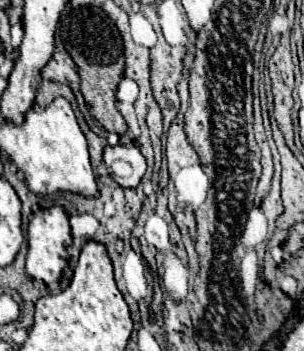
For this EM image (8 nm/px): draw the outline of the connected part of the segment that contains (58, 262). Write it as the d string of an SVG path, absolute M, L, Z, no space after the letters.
M54 205L48 209L40 209L28 223L28 253L26 253L26 271L32 279L42 281L46 285L56 283L62 277L62 271L68 267L68 245L72 243L68 213Z

